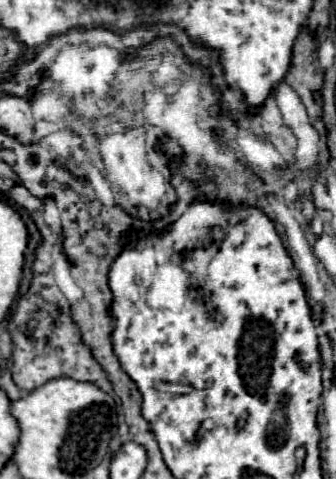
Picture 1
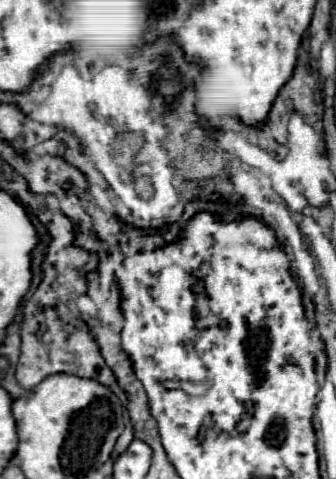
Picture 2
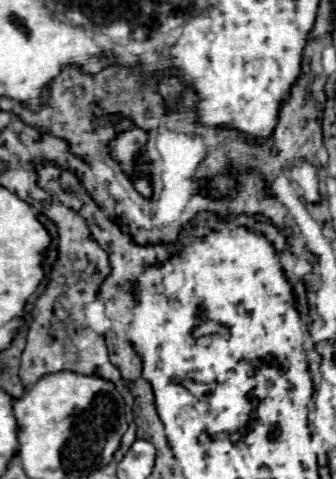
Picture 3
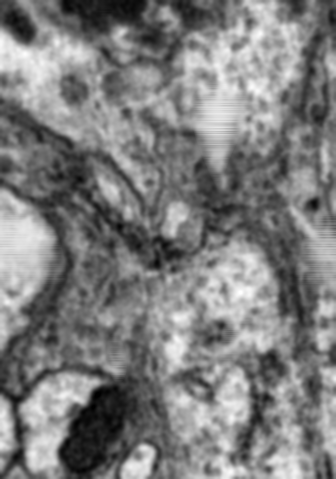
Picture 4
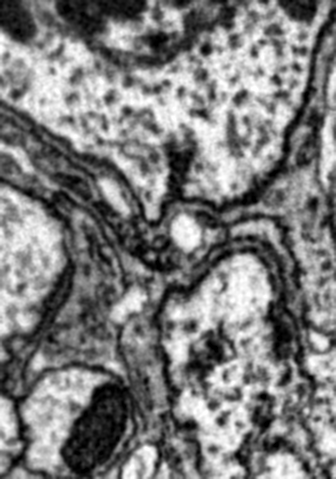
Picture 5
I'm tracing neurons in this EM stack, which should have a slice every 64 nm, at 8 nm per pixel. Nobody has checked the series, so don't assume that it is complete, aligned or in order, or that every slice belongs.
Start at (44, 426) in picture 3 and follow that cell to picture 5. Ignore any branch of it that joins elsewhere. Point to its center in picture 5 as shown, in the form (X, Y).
(76, 420)

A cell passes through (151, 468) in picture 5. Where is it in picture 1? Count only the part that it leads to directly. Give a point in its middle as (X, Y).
(127, 466)

